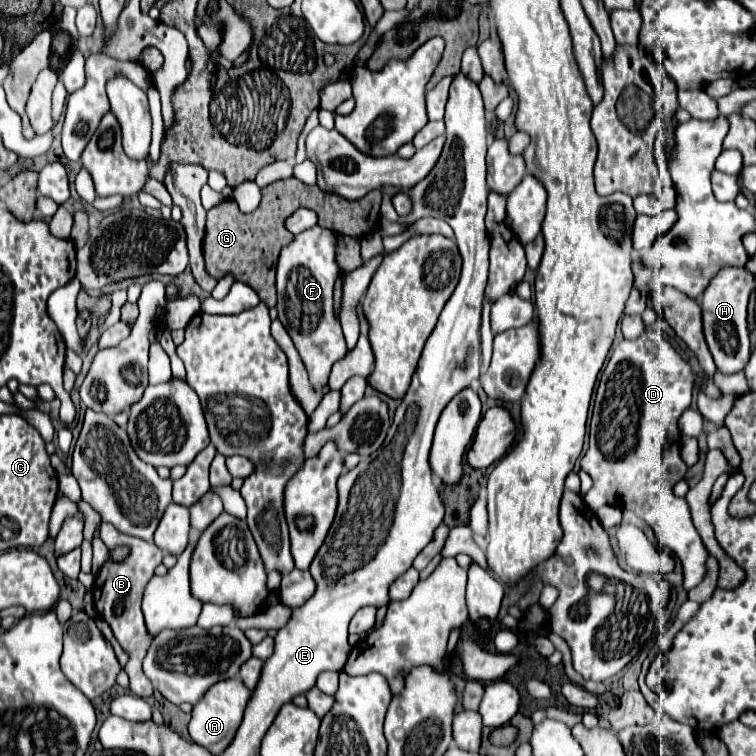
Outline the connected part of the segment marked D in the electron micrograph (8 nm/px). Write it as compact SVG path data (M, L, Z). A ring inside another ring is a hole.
M645 331L639 339L621 341L615 347L607 367L603 369L591 417L591 435L589 435L591 441L587 453L581 459L581 469L589 473L589 477L593 479L593 487L585 495L585 503L589 505L589 509L597 511L603 505L613 505L633 511L637 517L647 521L655 531L657 545L669 547L681 559L685 589L693 589L705 579L707 557L709 557L709 551L705 549L701 535L697 533L691 521L687 499L677 497L673 493L673 485L679 479L683 479L687 473L687 465L681 461L681 457L673 455L673 445L681 441L681 431L677 421L681 413L691 405L693 387L706 392L706 395L713 399L721 396L714 382L707 381L703 375L691 371L689 363L679 357L679 353L659 331Z

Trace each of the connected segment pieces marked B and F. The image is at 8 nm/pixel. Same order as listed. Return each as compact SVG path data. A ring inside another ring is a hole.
M101 523L101 533L99 533L101 541L107 545L109 551L117 549L117 547L129 547L129 555L123 561L105 561L95 587L93 587L93 599L95 599L95 609L99 611L99 615L109 623L109 627L113 629L117 641L121 643L121 647L129 653L129 663L125 665L125 673L129 675L131 681L131 691L143 699L151 699L153 697L153 683L149 681L149 677L143 673L143 659L147 655L147 649L153 643L153 637L143 621L143 611L141 611L141 599L143 599L143 591L145 585L149 583L149 579L155 575L155 569L161 565L163 561L163 551L155 545L155 543L147 543L143 539L137 537L129 537L129 535L121 535L111 523Z
M311 227L299 235L293 237L293 241L289 245L285 245L281 249L279 261L277 261L277 311L279 311L279 321L283 323L283 327L287 329L289 337L293 339L299 357L309 373L309 383L315 391L321 391L323 387L327 387L327 379L331 373L331 367L335 361L339 361L345 353L347 353L347 343L345 337L341 333L341 325L339 325L339 317L335 315L335 299L333 299L333 287L335 281L341 273L337 257L337 235L325 227Z

